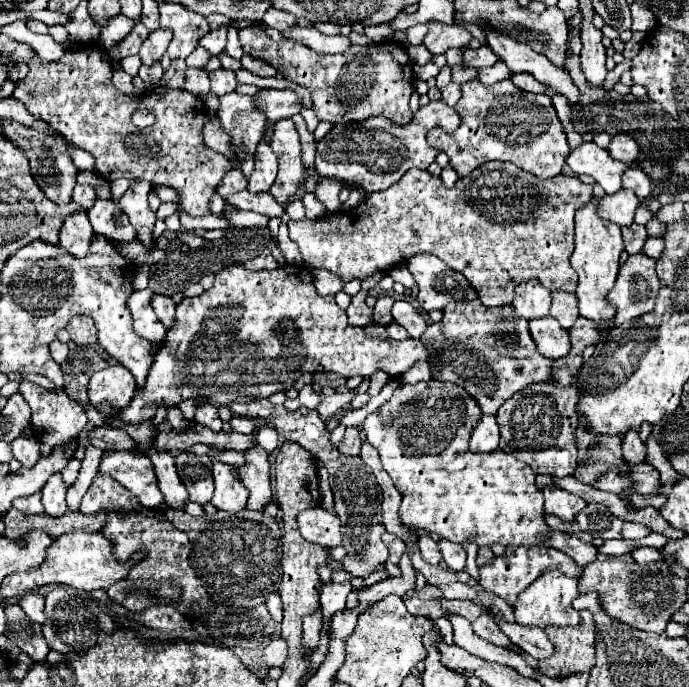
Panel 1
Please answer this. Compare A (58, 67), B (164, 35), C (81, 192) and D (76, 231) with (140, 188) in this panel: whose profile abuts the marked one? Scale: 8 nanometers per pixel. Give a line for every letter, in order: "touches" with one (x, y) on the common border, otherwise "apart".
A: touches (143, 180)
B: apart
C: apart
D: apart

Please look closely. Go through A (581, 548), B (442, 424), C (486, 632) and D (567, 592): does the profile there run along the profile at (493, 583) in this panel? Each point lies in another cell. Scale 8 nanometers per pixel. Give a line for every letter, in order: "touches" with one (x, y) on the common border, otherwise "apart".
A: touches (565, 554)
B: touches (526, 545)
C: apart
D: touches (541, 574)

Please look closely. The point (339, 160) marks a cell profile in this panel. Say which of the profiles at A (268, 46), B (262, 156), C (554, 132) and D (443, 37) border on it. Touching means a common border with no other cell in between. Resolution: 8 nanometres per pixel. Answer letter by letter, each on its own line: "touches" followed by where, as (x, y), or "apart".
A: touches (374, 116)
B: apart
C: touches (429, 143)
D: apart

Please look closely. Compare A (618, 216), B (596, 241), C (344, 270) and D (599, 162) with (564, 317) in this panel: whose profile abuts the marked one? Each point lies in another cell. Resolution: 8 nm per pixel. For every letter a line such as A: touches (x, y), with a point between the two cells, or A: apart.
A: apart
B: touches (577, 303)
C: touches (563, 291)
D: apart

